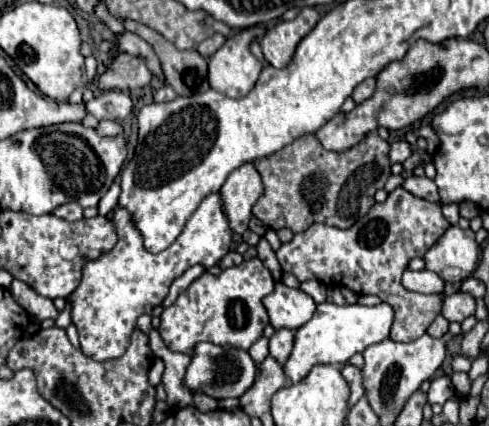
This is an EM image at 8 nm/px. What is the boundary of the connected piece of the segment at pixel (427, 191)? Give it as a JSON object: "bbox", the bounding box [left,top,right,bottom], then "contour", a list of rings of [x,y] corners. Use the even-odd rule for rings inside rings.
{"bbox":[401,176,439,202],"contour":[[[407,176],[401,184],[407,192],[411,192],[417,198],[425,198],[429,202],[439,202],[439,192],[435,188],[435,182],[429,180],[427,176],[417,178],[417,176]]]}

